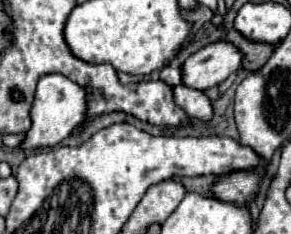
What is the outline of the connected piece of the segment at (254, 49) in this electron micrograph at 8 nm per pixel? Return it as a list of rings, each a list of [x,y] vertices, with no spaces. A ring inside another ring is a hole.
[[[236,29],[226,31],[226,35],[222,39],[232,43],[242,53],[242,65],[240,67],[246,71],[258,71],[258,67],[262,67],[262,63],[266,63],[266,59],[270,57],[270,51],[274,49],[268,43],[252,43],[252,41],[244,39]]]

